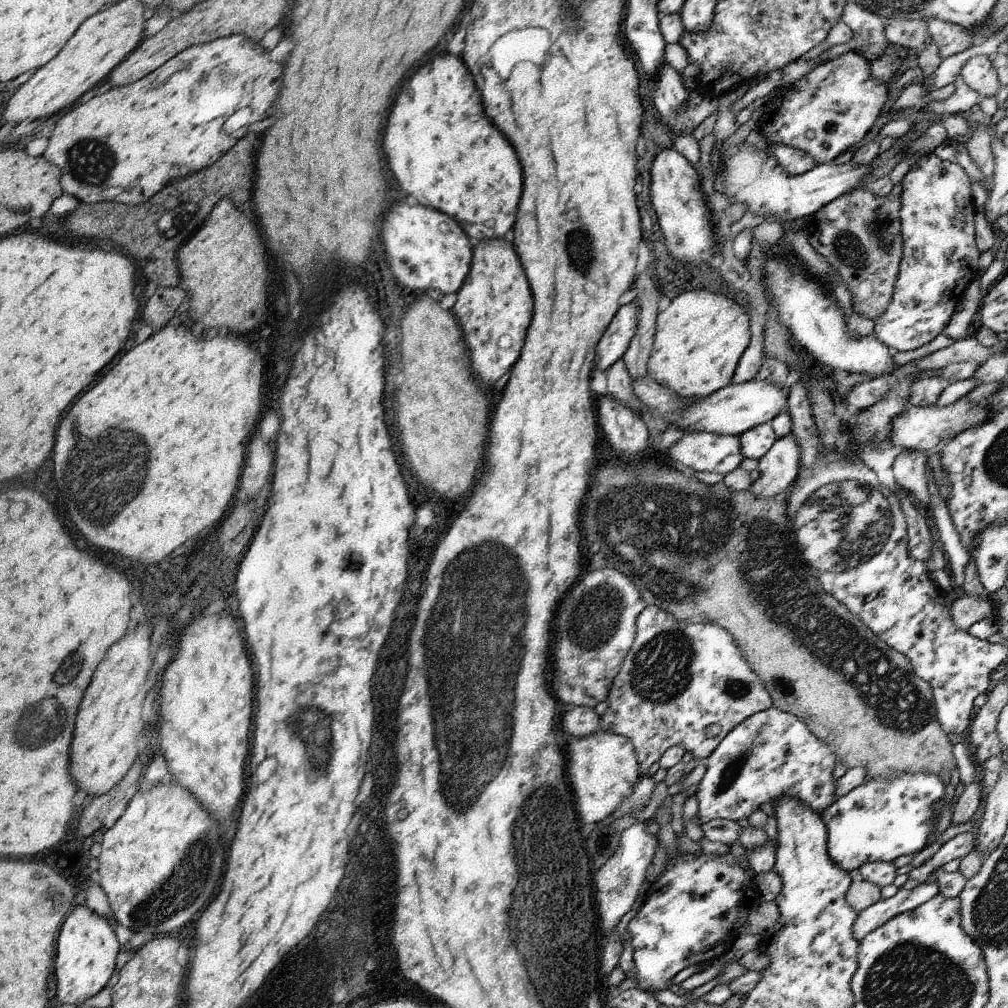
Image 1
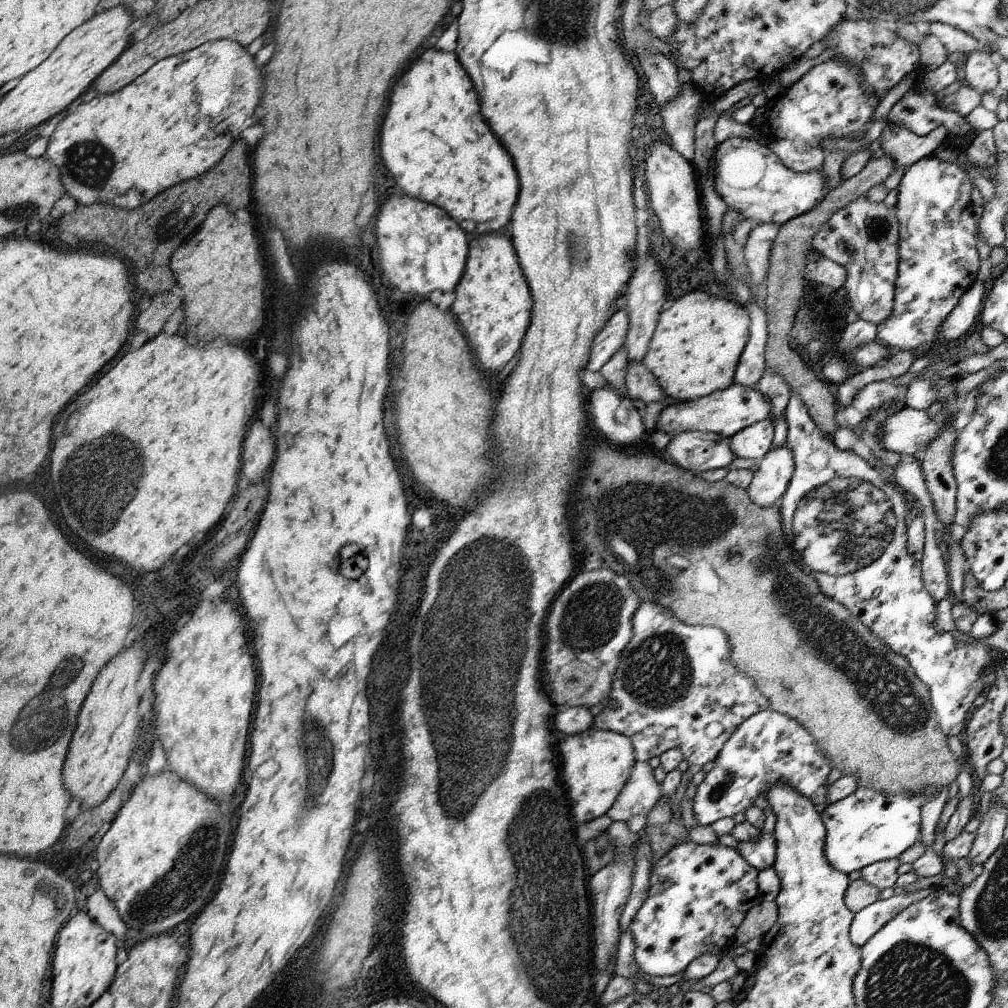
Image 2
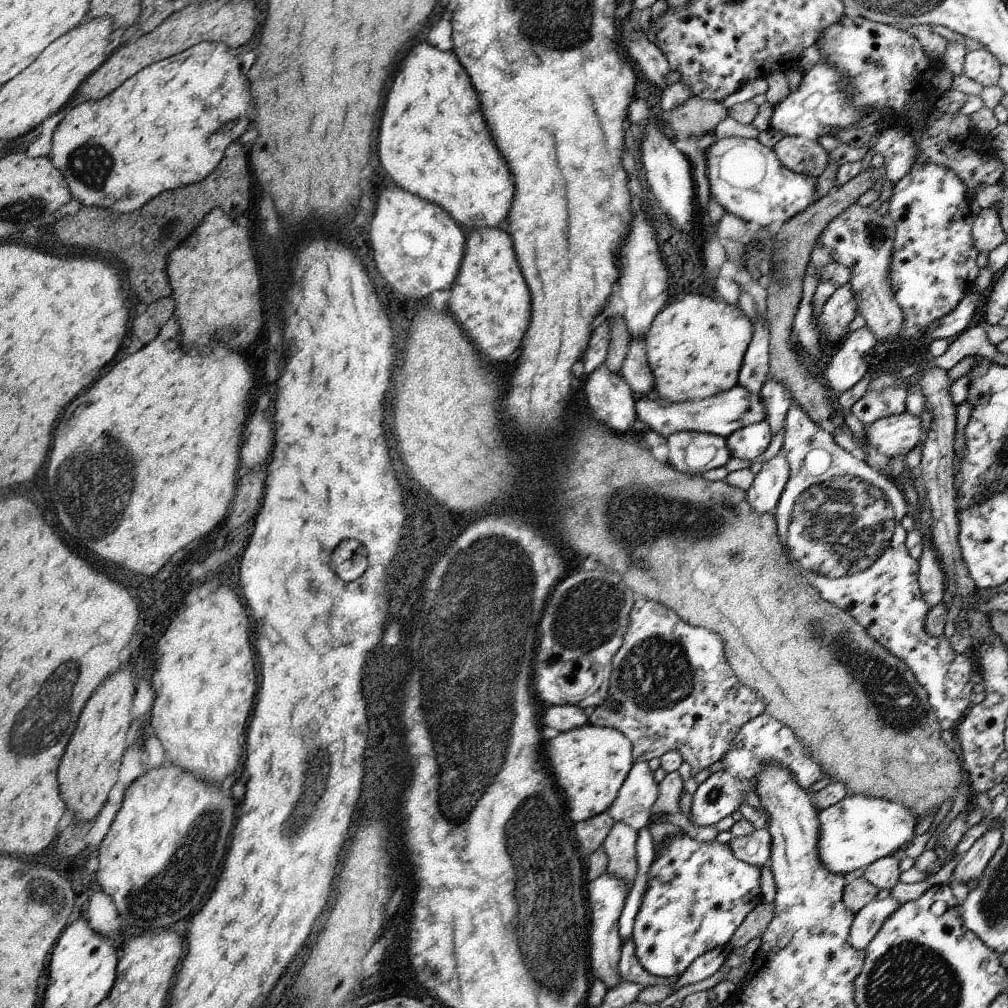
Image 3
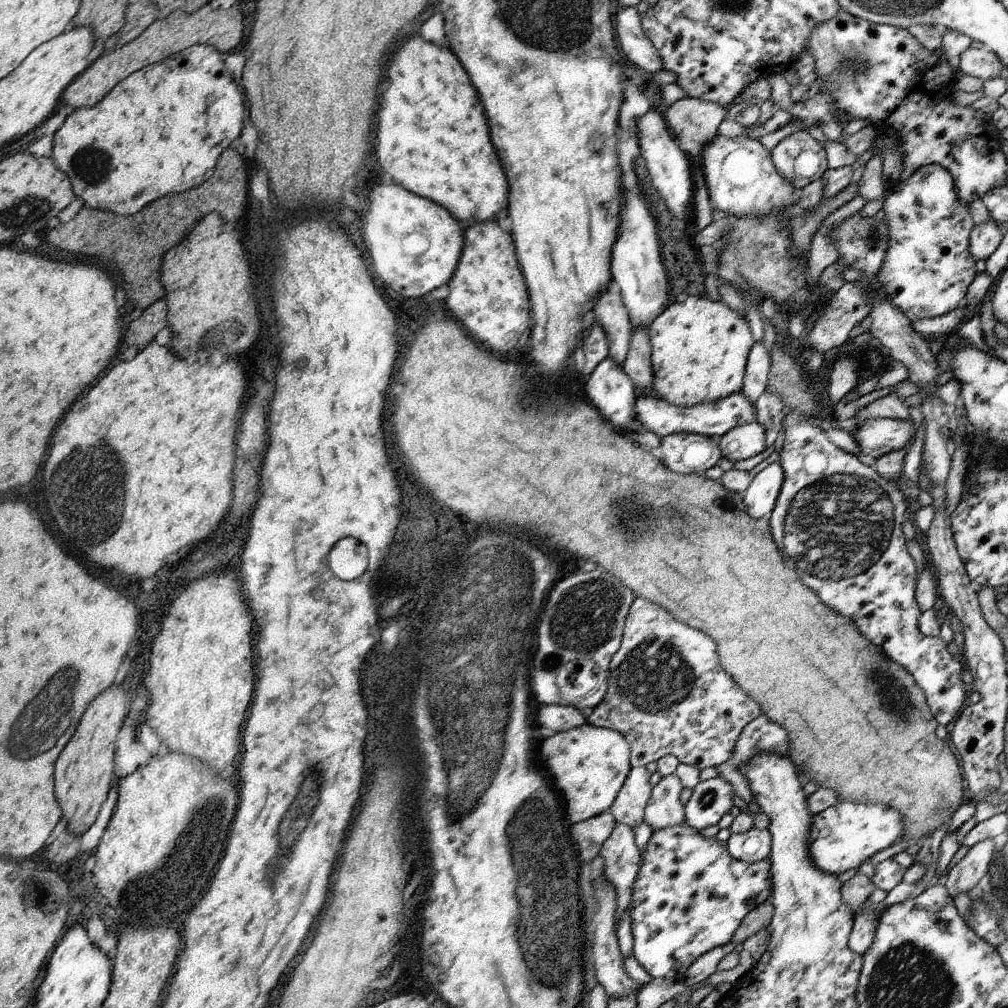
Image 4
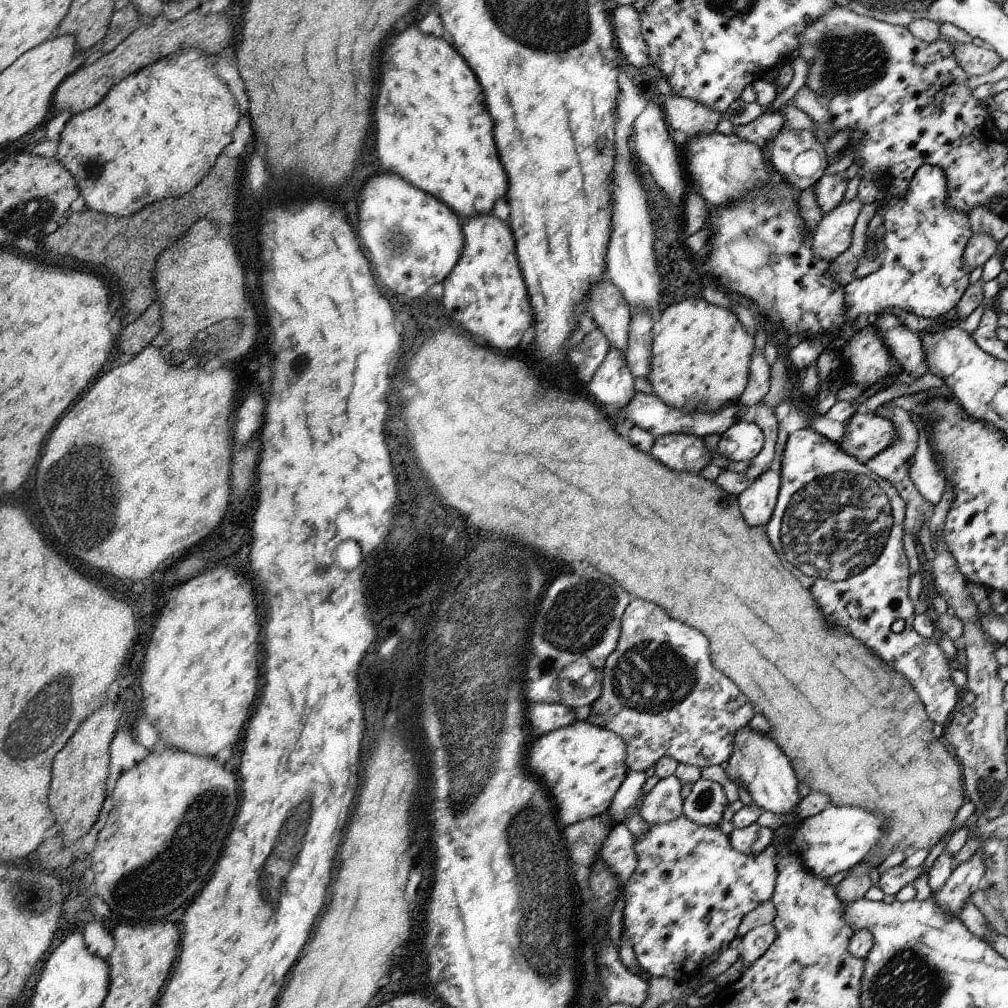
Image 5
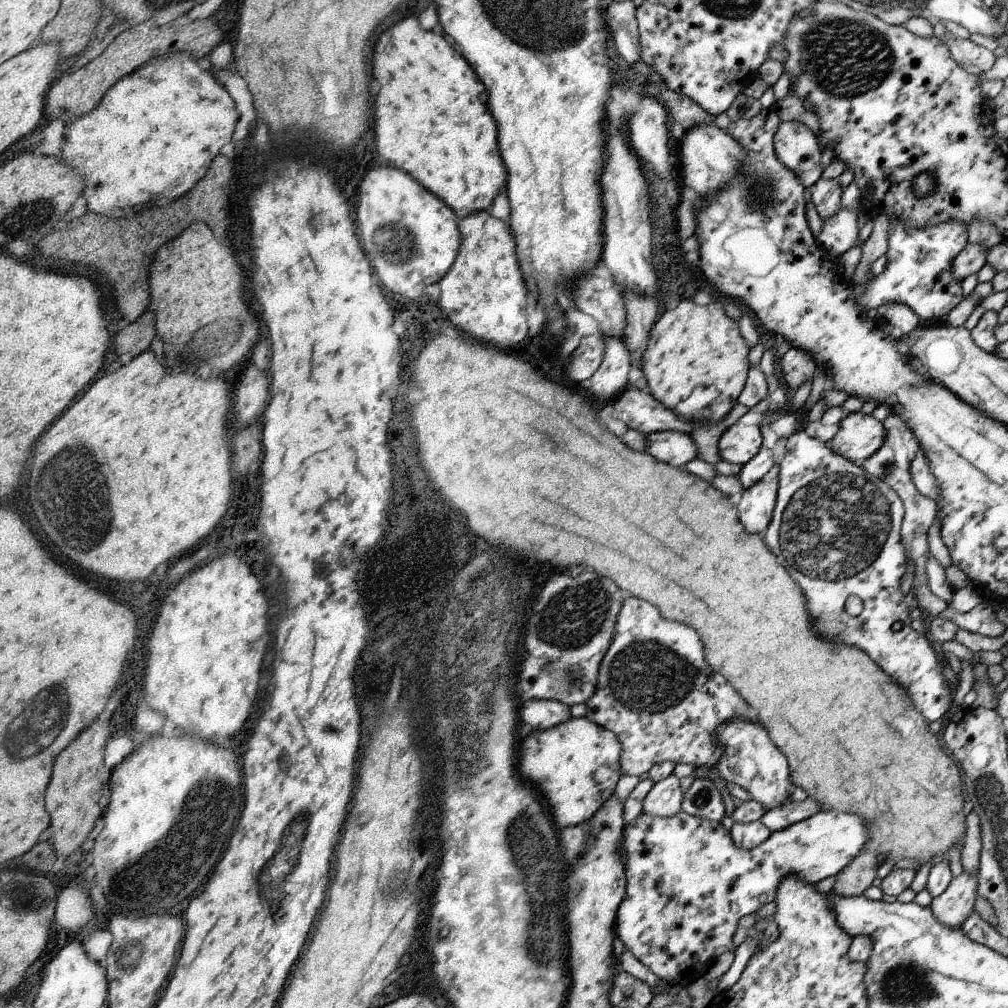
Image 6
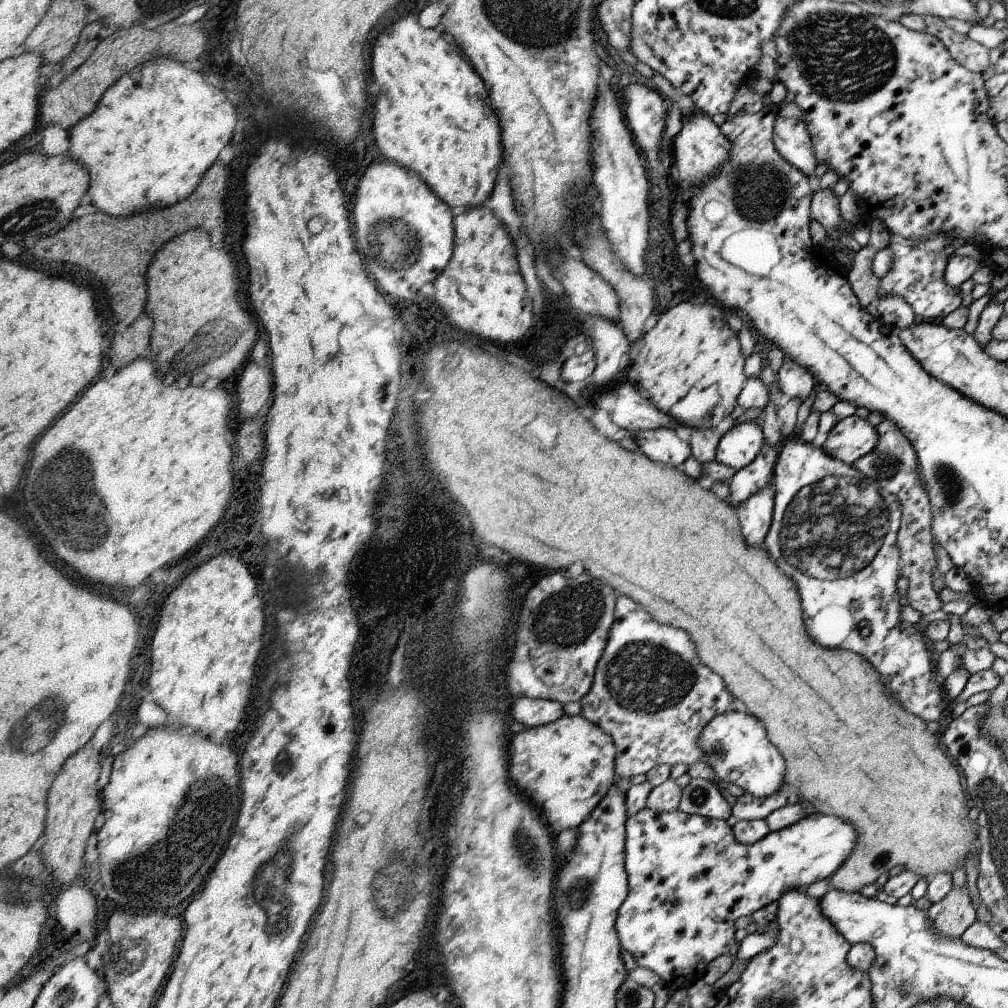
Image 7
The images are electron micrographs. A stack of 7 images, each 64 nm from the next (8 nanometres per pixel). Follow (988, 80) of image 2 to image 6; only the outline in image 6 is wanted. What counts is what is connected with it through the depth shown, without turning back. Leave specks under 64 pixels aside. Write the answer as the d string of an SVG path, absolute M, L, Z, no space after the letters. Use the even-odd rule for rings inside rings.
M931 22L931 24L933 24L933 36L939 38L941 42L945 42L951 58L971 76L979 76L981 72L987 72L995 64L997 58L993 56L993 52L985 50L983 46L973 44L971 40L949 34L943 28L943 22Z

